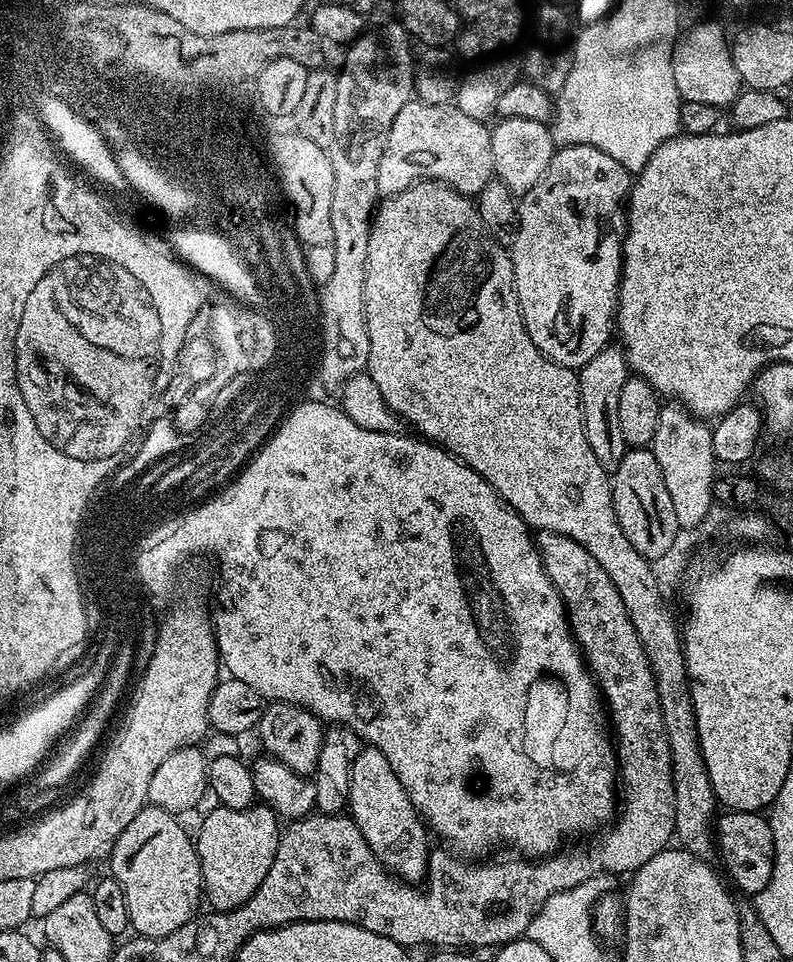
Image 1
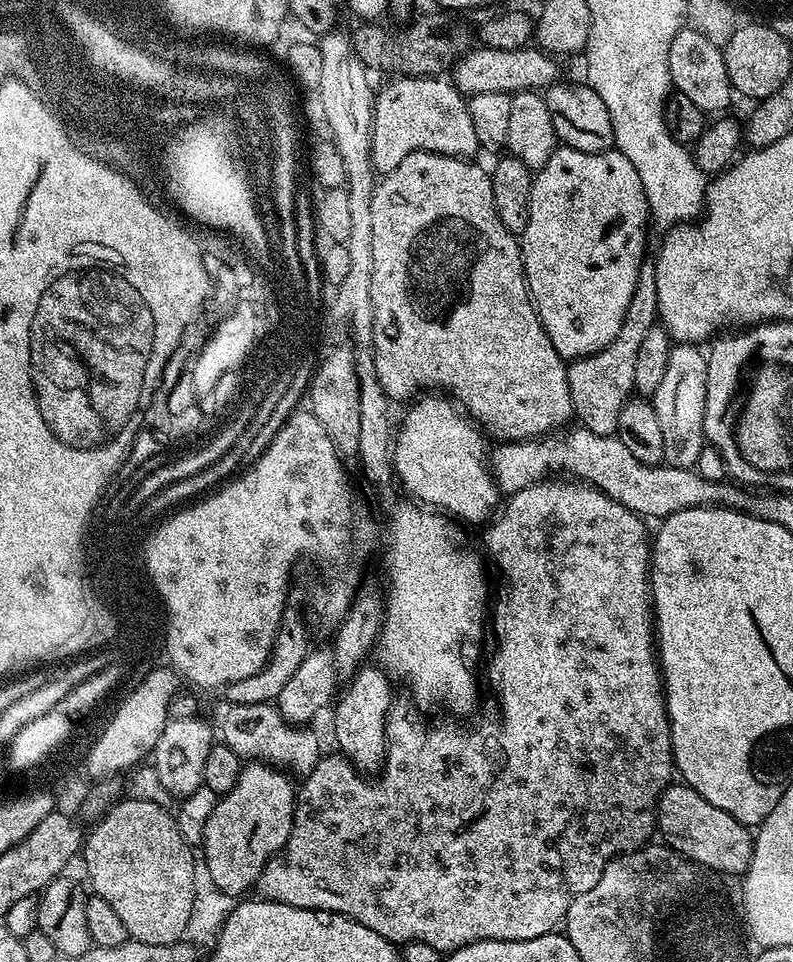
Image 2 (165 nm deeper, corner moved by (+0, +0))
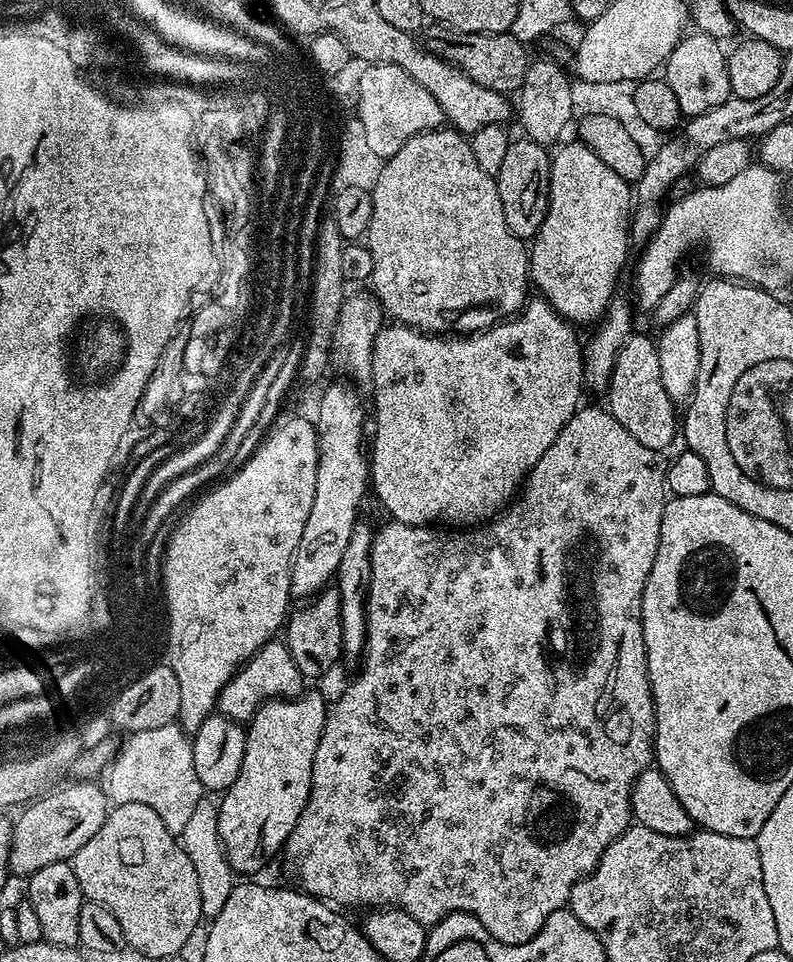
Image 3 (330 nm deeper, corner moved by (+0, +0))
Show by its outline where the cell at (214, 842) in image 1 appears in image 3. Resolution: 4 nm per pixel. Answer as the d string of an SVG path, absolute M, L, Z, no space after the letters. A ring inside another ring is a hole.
M311 690L295 698L269 698L246 728L242 770L218 800L218 832L232 871L260 872L294 830L312 785L314 750L324 733L326 703Z

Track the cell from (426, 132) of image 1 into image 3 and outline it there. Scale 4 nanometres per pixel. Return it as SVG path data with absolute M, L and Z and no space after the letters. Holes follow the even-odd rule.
M370 64L363 69L356 84L356 110L358 119L366 132L367 143L373 152L387 158L398 154L410 138L423 132L430 132L445 123L444 111L430 95L422 90L406 70L393 64Z

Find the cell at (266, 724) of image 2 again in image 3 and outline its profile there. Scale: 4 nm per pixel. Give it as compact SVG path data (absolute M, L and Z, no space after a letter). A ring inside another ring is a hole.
M273 638L264 644L242 665L222 686L222 694L216 703L216 712L221 716L229 716L232 720L251 721L261 704L269 698L295 698L305 691L306 678L298 670L294 658L290 654L287 643Z

